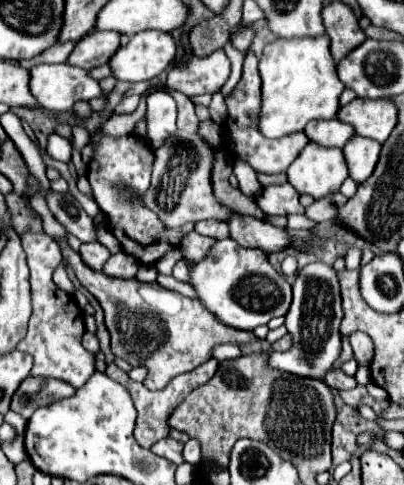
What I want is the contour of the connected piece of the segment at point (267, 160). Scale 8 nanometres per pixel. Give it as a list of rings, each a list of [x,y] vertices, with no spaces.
[[[247,50],[245,62],[243,62],[243,76],[239,84],[235,86],[235,90],[225,98],[225,104],[229,106],[227,108],[229,114],[227,114],[227,120],[223,122],[223,134],[235,158],[245,160],[253,170],[261,174],[281,174],[299,156],[299,152],[309,144],[309,140],[303,132],[291,134],[287,138],[279,138],[279,140],[269,140],[269,138],[263,138],[259,130],[255,130],[255,116],[259,112],[259,102],[261,102],[261,76],[257,70],[257,62],[259,62],[257,56],[251,50]]]

